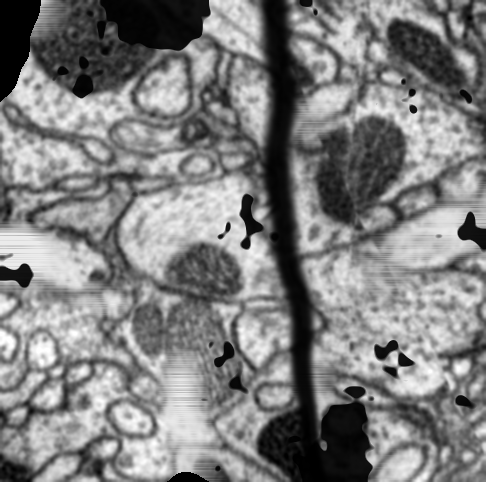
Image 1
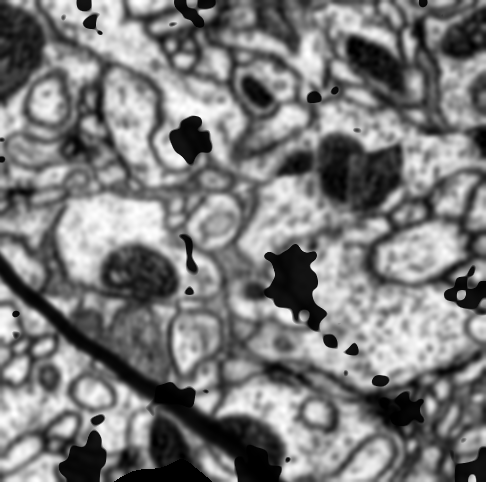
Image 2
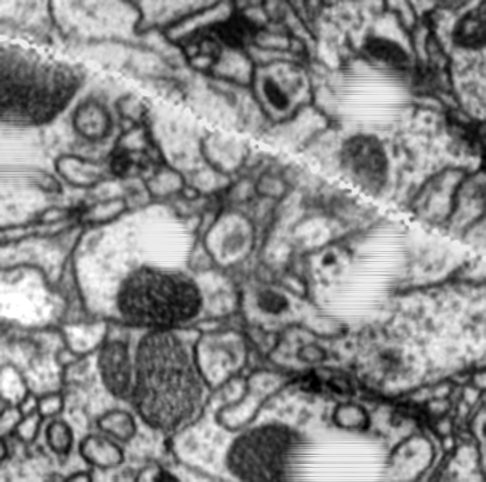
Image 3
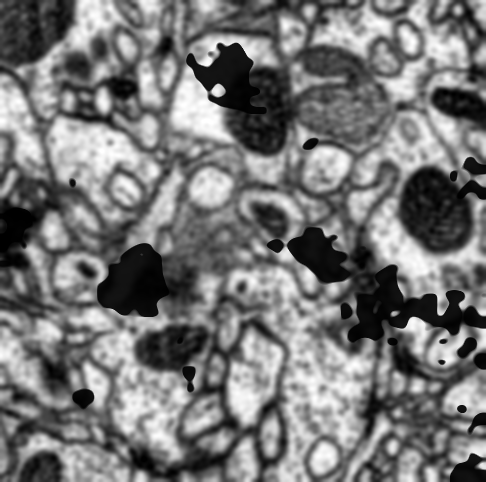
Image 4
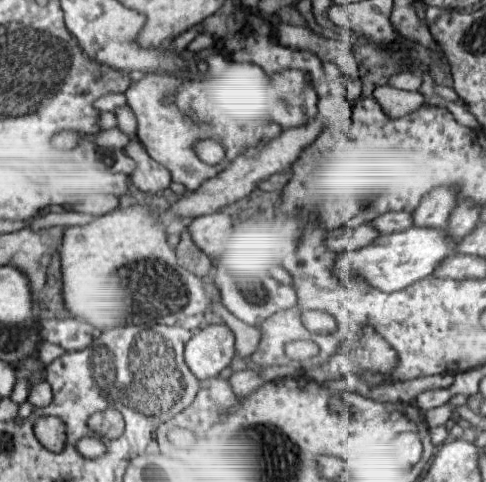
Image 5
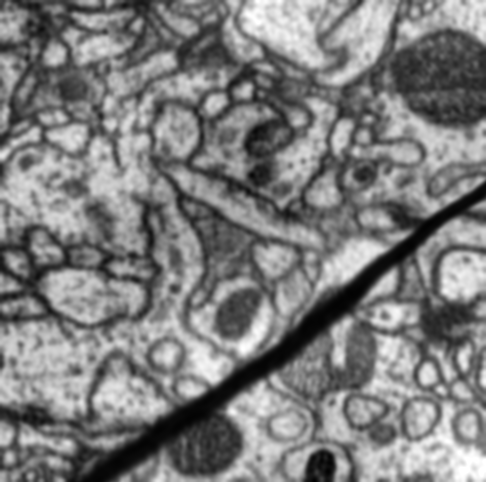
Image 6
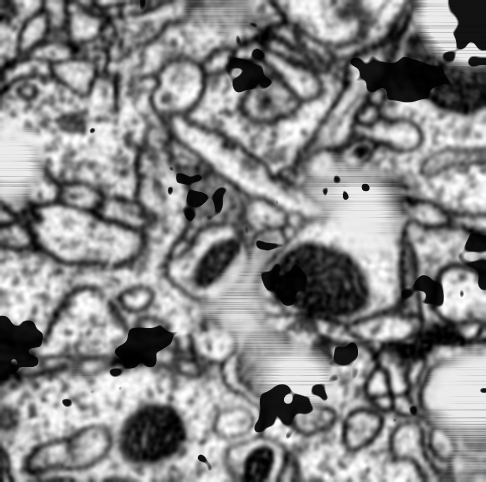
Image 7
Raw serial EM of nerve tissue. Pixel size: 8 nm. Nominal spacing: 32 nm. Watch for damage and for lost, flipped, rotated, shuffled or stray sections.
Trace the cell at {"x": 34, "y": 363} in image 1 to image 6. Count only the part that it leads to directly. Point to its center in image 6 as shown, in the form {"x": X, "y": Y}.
{"x": 463, "y": 355}

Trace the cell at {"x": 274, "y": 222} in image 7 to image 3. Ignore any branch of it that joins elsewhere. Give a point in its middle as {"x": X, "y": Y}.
{"x": 229, "y": 240}

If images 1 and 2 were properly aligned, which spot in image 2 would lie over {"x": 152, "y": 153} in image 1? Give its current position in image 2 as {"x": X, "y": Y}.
{"x": 40, "y": 167}

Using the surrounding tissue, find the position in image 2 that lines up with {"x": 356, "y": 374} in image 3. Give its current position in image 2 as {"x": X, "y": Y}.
{"x": 325, "y": 368}

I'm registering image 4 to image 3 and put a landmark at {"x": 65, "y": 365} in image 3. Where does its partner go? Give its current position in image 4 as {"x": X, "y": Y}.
{"x": 317, "y": 13}

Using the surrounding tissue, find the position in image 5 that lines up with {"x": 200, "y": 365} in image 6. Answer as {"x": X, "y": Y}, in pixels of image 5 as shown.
{"x": 288, "y": 330}

